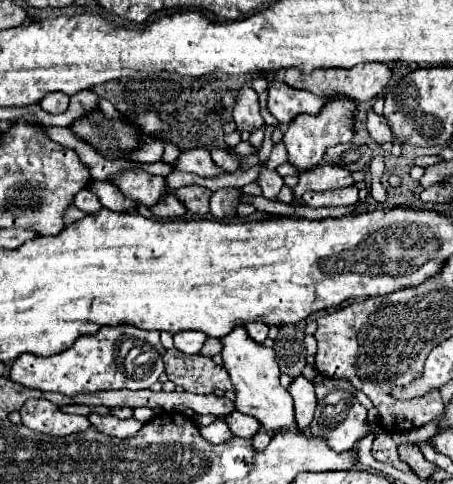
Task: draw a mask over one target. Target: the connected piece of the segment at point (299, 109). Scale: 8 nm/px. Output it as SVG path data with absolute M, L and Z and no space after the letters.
M279 80L269 88L267 108L279 120L279 124L289 124L299 114L319 114L325 104L325 98L303 90L291 90L285 82Z

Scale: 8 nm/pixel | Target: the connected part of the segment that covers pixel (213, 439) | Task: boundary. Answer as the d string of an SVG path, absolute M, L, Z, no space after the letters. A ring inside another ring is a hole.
M217 418L213 424L201 428L201 436L205 440L209 440L211 444L221 444L221 442L233 438L233 432L229 430L229 426L227 426L227 422L223 418Z

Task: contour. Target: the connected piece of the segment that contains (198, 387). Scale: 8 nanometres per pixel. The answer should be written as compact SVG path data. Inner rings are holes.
M171 348L165 352L163 362L167 378L185 392L211 394L215 390L233 390L231 380L227 378L227 370L217 366L209 356L187 356L177 348Z

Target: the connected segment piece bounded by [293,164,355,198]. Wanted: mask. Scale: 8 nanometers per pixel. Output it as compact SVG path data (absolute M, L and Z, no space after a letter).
M317 166L315 170L309 170L307 174L299 174L299 184L293 188L293 196L301 198L303 192L315 190L315 192L327 192L337 190L345 186L353 186L355 180L351 172L335 166Z

